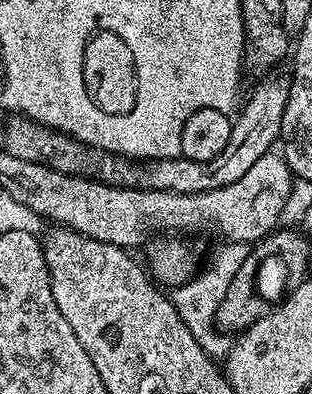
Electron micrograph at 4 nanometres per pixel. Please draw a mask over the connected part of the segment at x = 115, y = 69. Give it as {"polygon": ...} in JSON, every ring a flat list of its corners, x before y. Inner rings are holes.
{"polygon":[[94,26,85,35,85,46,81,50,81,90,86,90,85,102,91,100,94,109,102,110,105,118,129,118,129,114,137,110,137,102,141,102,141,62,137,62,137,54,141,54,141,50,113,27],[126,92,126,102,122,106,115,106,111,98,104,98,104,95,123,96]]}

